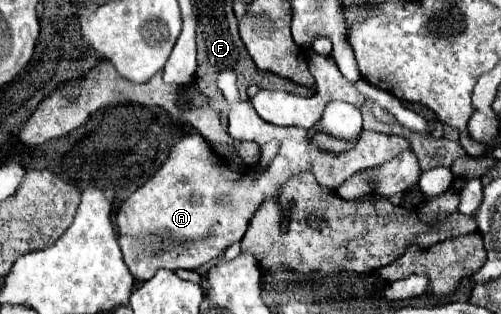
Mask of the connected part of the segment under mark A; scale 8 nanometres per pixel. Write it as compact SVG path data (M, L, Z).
M257 117L257 133L259 133L259 143L265 145L269 141L279 141L279 151L277 151L277 161L271 161L263 171L259 171L259 167L237 167L237 169L209 169L209 167L201 167L199 161L199 147L191 147L187 151L181 151L181 163L179 163L179 155L177 155L177 169L175 169L175 161L173 161L173 169L167 171L167 161L161 165L161 169L143 185L139 187L135 193L131 193L131 197L127 201L123 201L123 205L117 211L117 229L119 229L119 245L123 247L123 259L129 267L129 271L133 273L133 277L137 281L145 281L151 279L155 275L157 269L165 267L169 271L177 271L177 269L197 269L199 265L215 259L217 255L221 255L229 245L233 245L235 241L241 241L241 237L247 231L247 225L251 221L251 217L255 215L255 211L261 207L261 203L273 195L277 195L281 191L281 187L289 181L289 177L301 173L301 171L309 171L315 175L317 183L329 189L337 189L345 179L349 179L353 173L363 171L367 167L377 167L383 165L385 161L391 161L393 157L399 155L399 151L409 149L409 141L405 137L399 135L387 135L387 133L377 133L377 131L363 131L361 137L357 139L357 145L351 151L345 153L329 153L323 149L317 149L315 145L311 145L311 133L313 129L301 129L301 127L277 127L277 125L269 125L267 121Z

